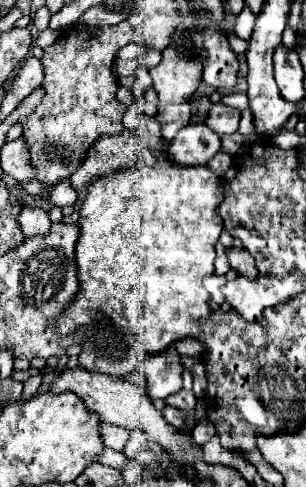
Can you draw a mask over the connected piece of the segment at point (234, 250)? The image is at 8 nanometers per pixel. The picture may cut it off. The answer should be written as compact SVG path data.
M230 247L228 249L228 263L234 271L238 271L240 275L256 275L256 265L252 255L248 255L248 251L238 249L238 247Z

